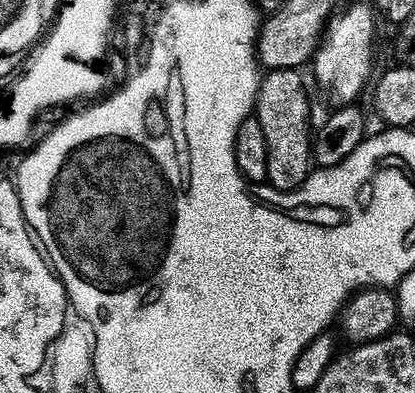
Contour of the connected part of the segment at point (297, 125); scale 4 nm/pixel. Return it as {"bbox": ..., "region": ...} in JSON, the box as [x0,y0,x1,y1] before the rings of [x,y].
{"bbox":[255,69,314,192],"region":[[[296,69],[267,72],[259,82],[258,101],[255,104],[256,118],[264,126],[264,135],[268,140],[267,184],[280,192],[301,188],[314,169],[310,99],[301,75]]]}

